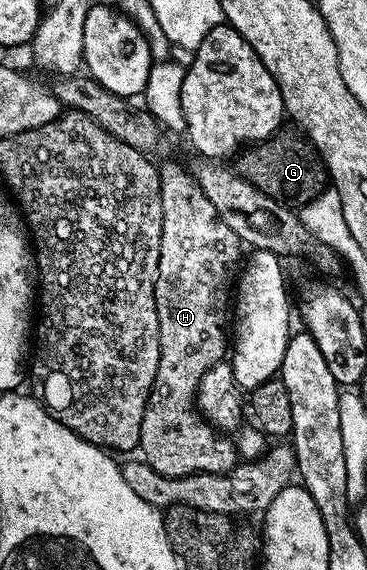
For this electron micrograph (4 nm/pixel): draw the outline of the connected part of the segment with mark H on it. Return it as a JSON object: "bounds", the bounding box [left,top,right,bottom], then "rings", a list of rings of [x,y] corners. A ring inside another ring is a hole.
{"bounds":[139,164,243,476],"rings":[[[161,164],[159,168],[161,174],[161,201],[163,202],[163,238],[161,239],[161,249],[159,250],[159,266],[157,267],[157,281],[155,282],[155,306],[159,314],[159,338],[161,339],[161,357],[159,358],[159,370],[155,374],[155,382],[151,394],[147,398],[147,406],[143,410],[143,422],[141,423],[141,443],[139,445],[140,459],[164,476],[190,476],[200,472],[210,472],[211,474],[230,473],[239,463],[239,453],[237,445],[228,435],[222,434],[208,420],[202,418],[198,413],[197,387],[200,380],[215,365],[224,361],[227,356],[227,332],[225,327],[231,324],[231,293],[235,288],[235,277],[239,272],[239,265],[243,260],[243,245],[240,238],[219,218],[215,206],[211,206],[211,201],[205,197],[199,182],[193,177],[192,171],[181,164]]]}

